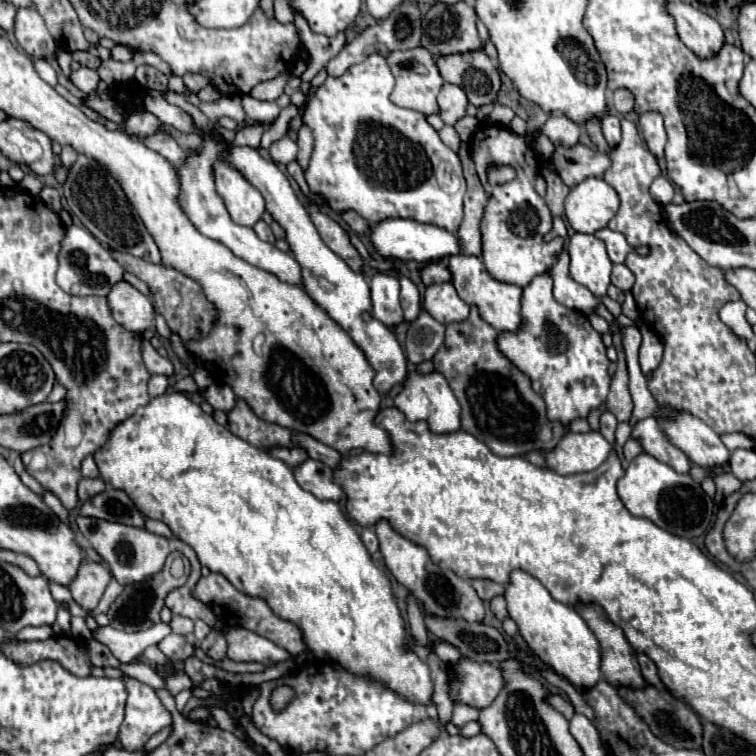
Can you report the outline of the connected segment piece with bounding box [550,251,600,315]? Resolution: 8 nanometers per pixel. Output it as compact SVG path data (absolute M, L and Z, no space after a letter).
M562 251L558 255L556 265L550 269L550 277L554 279L554 297L558 303L576 309L584 315L592 315L600 305L600 299L586 289L584 285L576 283L568 273L568 253Z

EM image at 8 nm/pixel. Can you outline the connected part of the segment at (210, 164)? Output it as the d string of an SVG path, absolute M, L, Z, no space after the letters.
M206 137L202 141L202 145L198 145L196 149L188 149L186 151L186 157L182 161L182 165L176 167L178 171L178 177L180 177L180 193L190 193L192 197L192 203L190 207L196 211L194 213L194 223L196 223L196 229L226 245L236 257L248 261L250 265L256 265L264 271L270 271L272 275L276 275L280 281L286 281L286 283L296 283L300 285L302 283L302 275L300 275L300 265L294 261L294 257L290 257L288 253L280 251L276 245L270 245L270 243L264 243L256 237L254 229L252 227L244 227L244 225L236 225L226 207L224 207L224 201L220 199L220 195L216 193L216 187L214 187L214 163L218 161L218 153L220 153L222 145L218 145L212 137Z

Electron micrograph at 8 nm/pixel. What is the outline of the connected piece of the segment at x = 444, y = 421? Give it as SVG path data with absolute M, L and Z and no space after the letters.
M416 371L408 373L404 391L394 397L394 405L408 417L408 421L424 419L428 423L428 429L434 433L454 433L460 429L460 405L448 381L436 371L430 375L418 375Z

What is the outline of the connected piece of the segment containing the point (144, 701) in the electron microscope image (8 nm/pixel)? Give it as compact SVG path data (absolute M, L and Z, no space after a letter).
M124 677L124 683L128 687L128 701L118 737L124 751L140 751L152 735L172 723L172 715L152 687L132 677Z

